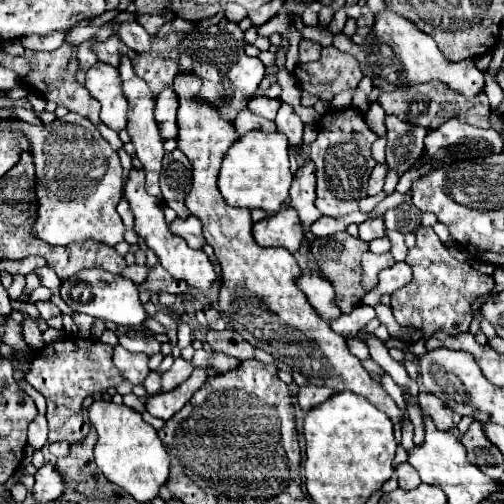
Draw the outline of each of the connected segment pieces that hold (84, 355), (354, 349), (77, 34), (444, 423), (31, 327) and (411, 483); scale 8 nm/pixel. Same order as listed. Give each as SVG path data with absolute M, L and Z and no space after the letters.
M64 336L52 344L46 344L30 364L30 372L26 376L26 382L34 386L48 404L48 428L50 436L48 442L66 440L70 444L76 444L86 438L90 426L82 418L82 402L86 396L106 392L108 388L122 382L122 376L118 370L114 370L112 364L112 346L102 344L94 338L78 338L78 336Z
M360 332L356 338L350 338L350 340L348 340L348 346L350 346L350 352L352 352L354 356L358 356L360 360L370 358L370 354L368 354L368 346L366 346L364 340L362 340L362 332Z
M90 25L87 27L74 26L65 37L65 41L72 45L80 45L97 33L102 26Z
M420 392L418 394L418 404L422 406L422 410L428 412L430 420L436 424L438 430L452 430L458 426L460 422L460 414L456 414L454 410L450 410L450 406L446 406L438 396L434 394L426 394Z
M24 320L24 340L28 342L28 346L32 348L42 348L44 342L42 342L42 332L36 324L36 320Z
M408 462L400 464L396 468L396 476L398 476L398 488L402 488L402 490L414 490L422 482L420 476L418 476L418 472Z

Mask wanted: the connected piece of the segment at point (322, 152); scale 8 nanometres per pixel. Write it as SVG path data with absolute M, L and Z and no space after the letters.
M354 108L346 110L328 110L318 124L318 138L312 144L304 144L304 152L316 164L316 208L326 216L342 216L358 210L358 200L366 198L366 182L376 166L370 156L370 146L376 140L376 134L366 126L362 114Z

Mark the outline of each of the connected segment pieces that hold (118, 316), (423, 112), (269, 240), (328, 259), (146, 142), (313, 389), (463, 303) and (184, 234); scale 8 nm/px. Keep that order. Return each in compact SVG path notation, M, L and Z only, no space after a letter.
M82 270L80 274L62 282L62 298L74 312L84 312L94 318L112 320L120 326L140 326L146 320L146 310L138 298L138 288L132 280L120 274L110 274L102 270Z
M436 81L408 84L406 90L382 92L378 98L378 104L384 108L386 114L394 114L404 122L410 122L414 126L426 126L430 130L436 130L438 126L442 126L450 118L458 118L464 124L474 124L474 126L482 126L482 128L490 126L490 122L488 122L490 106L488 106L486 94L478 94L476 98L464 98L464 96L460 96L459 92L450 90L445 84Z
M280 208L274 216L256 222L252 234L260 246L282 246L292 254L304 242L302 222L294 208Z
M346 232L336 234L336 242L334 242L334 236L326 236L326 238L318 238L312 246L312 252L318 260L320 270L332 280L332 286L336 290L336 304L342 310L342 314L350 314L354 310L354 306L366 294L366 290L362 290L362 286L360 286L360 272L362 272L360 258L366 250L368 250L366 242L362 242L360 238L352 238Z
M122 58L122 64L118 68L120 72L120 80L122 80L122 92L128 100L128 134L130 134L130 140L136 148L136 156L138 160L142 162L142 168L144 168L144 174L146 174L146 192L156 196L160 202L164 202L162 198L162 192L160 192L160 186L158 186L158 174L160 174L160 168L162 168L162 156L164 156L164 142L158 138L158 126L154 122L154 102L156 98L152 96L152 90L146 86L146 82L142 82L142 78L138 78L134 74L134 68L132 68L132 62L128 58Z
M310 384L306 388L300 388L298 402L300 402L302 410L312 410L312 408L320 406L322 402L326 402L328 398L332 398L332 396L334 396L334 390L330 390L330 388L318 388L318 386Z
M420 228L416 232L416 246L408 250L406 262L414 270L410 286L392 294L392 312L400 326L418 328L424 340L430 340L438 330L448 336L458 336L468 330L472 322L470 304L474 298L494 288L494 278L476 272L470 264L458 262L448 248L440 242L432 228Z
M190 216L188 220L174 218L168 226L170 226L170 232L172 234L184 238L192 248L202 248L206 244L204 238L202 238L202 224L194 216Z

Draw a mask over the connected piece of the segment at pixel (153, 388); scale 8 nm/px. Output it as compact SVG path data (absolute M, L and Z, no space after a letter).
M150 372L150 376L144 380L144 388L146 388L146 396L158 394L160 392L160 374L158 372Z

